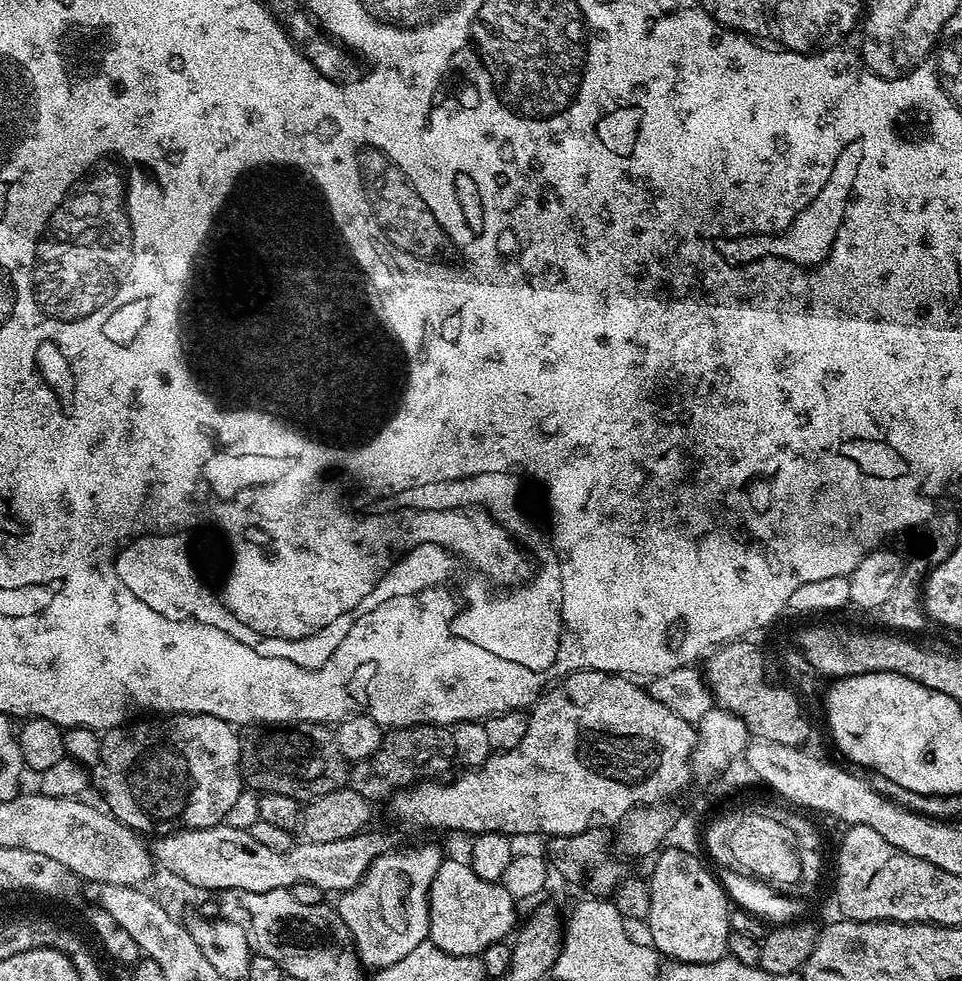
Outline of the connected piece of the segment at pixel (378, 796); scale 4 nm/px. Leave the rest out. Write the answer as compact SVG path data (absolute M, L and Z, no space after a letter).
M408 724L405 728L391 729L370 758L355 761L348 769L348 784L370 802L385 801L393 792L425 778L443 777L443 772L450 771L452 764L452 734L447 727L439 724Z

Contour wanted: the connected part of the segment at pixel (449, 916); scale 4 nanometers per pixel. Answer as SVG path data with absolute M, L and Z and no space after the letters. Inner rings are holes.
M446 858L428 891L428 940L455 956L480 956L489 945L513 935L518 924L516 905L503 884L478 878L471 863Z

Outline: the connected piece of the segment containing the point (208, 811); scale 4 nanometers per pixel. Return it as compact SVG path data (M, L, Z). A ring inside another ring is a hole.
M174 712L171 714L160 714L155 718L144 718L148 720L140 719L136 718L131 722L125 722L119 728L107 729L101 735L102 754L100 755L100 761L90 769L90 780L94 788L97 788L104 795L104 801L102 801L103 807L111 812L112 815L118 817L127 828L137 830L152 828L155 824L162 823L163 820L176 820L179 816L182 822L181 825L190 828L209 828L221 823L240 792L246 788L243 775L240 771L240 736L237 729L229 724L227 720L211 716L210 714L202 714L201 712Z

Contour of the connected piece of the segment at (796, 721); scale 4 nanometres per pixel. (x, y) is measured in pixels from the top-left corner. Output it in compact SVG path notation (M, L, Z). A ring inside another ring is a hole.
M737 638L713 647L707 653L707 660L708 665L703 665L702 672L708 681L708 689L712 691L713 701L744 719L753 737L773 739L796 748L805 743L808 720L804 717L800 696L783 683L772 685L768 681L764 673L764 656L748 638Z

